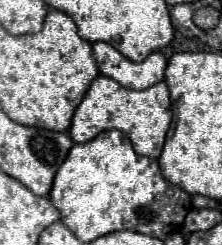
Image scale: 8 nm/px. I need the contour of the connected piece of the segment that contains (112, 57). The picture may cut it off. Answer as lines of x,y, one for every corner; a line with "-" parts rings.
94,42
92,48
100,74
116,80
124,88
144,90
164,80
166,58
162,52
152,52
144,62
132,62
106,42

